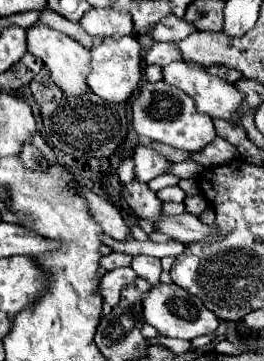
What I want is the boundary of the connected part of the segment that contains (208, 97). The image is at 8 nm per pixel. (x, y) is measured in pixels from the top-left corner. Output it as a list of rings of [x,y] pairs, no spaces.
[[[183,60],[165,66],[163,80],[191,96],[197,110],[211,118],[223,118],[231,122],[233,114],[243,102],[243,94],[233,84],[207,74],[205,68],[189,66]]]

